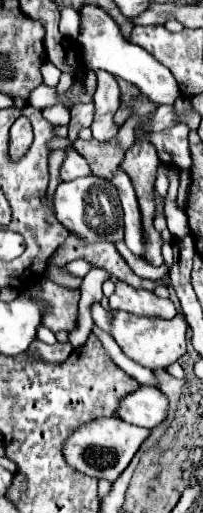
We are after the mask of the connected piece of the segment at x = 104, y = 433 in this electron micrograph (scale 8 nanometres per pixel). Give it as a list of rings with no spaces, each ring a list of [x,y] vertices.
[[[115,416],[99,418],[85,426],[79,426],[67,440],[63,452],[65,452],[67,462],[75,470],[79,470],[87,476],[93,476],[93,478],[107,478],[109,482],[115,482],[121,476],[121,472],[129,466],[131,458],[135,456],[135,452],[141,448],[141,444],[147,440],[149,434],[151,434],[151,430],[127,424]]]

